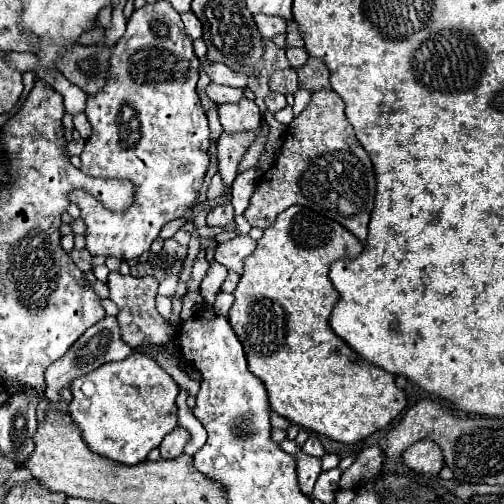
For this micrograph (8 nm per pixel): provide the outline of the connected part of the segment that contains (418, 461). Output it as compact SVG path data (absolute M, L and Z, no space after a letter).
M420 441L408 447L402 455L402 463L418 475L438 475L438 471L444 467L442 451L432 441Z

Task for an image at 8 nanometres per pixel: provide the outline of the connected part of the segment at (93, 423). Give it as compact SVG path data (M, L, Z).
M132 353L124 361L106 363L72 383L70 415L88 447L112 461L136 465L178 425L176 381L148 355Z

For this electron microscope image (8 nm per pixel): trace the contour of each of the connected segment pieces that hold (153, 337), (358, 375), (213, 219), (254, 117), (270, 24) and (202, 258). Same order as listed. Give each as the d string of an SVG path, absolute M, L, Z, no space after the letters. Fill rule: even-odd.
M110 273L106 285L110 289L110 299L118 305L116 319L118 319L120 335L124 343L136 349L142 345L160 345L160 343L172 341L176 331L166 323L166 319L154 307L154 297L158 289L158 281L154 277L132 277L122 273Z
M292 205L276 217L274 225L260 237L254 253L244 259L244 273L232 293L234 303L228 313L228 321L244 345L250 373L256 375L268 391L270 409L308 431L340 443L356 443L384 429L406 405L404 391L394 385L394 377L380 367L364 365L328 325L330 311L338 303L338 293L328 279L330 263L356 257L360 251L362 243L340 223L306 207Z
M230 189L224 191L224 205L216 205L210 209L208 213L208 225L214 227L214 225L228 225L234 221L234 211L232 211L232 205L230 205Z
M242 97L238 103L226 103L218 107L218 119L226 133L254 131L260 127L260 111L254 101Z
M254 15L256 25L260 27L260 33L264 35L264 39L272 39L280 33L286 33L286 21L280 17L272 17L272 15Z
M202 247L195 260L192 269L191 280L187 284L187 291L199 290L204 275L206 275L206 271L208 271L208 267L210 267L210 265L208 265L208 261L206 261L206 249Z

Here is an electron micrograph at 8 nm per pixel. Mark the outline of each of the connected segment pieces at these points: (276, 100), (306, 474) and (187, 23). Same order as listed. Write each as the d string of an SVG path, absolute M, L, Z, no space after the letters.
M270 93L270 95L266 97L264 103L266 103L266 111L276 113L276 111L284 109L284 105L286 105L286 97L284 97L282 93Z
M298 451L294 455L296 459L296 465L298 465L298 483L300 483L300 491L304 495L312 495L312 487L322 471L322 465L320 465L320 459L316 457L310 457L306 455L304 451Z
M192 11L182 13L182 21L184 21L184 29L186 29L186 33L188 33L190 39L202 37L202 25L200 25L198 17L196 17Z

